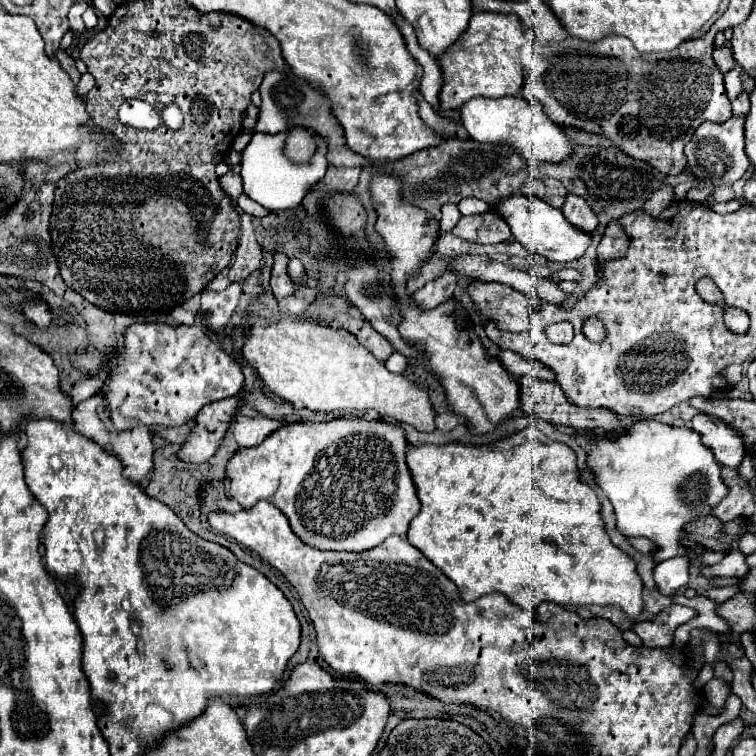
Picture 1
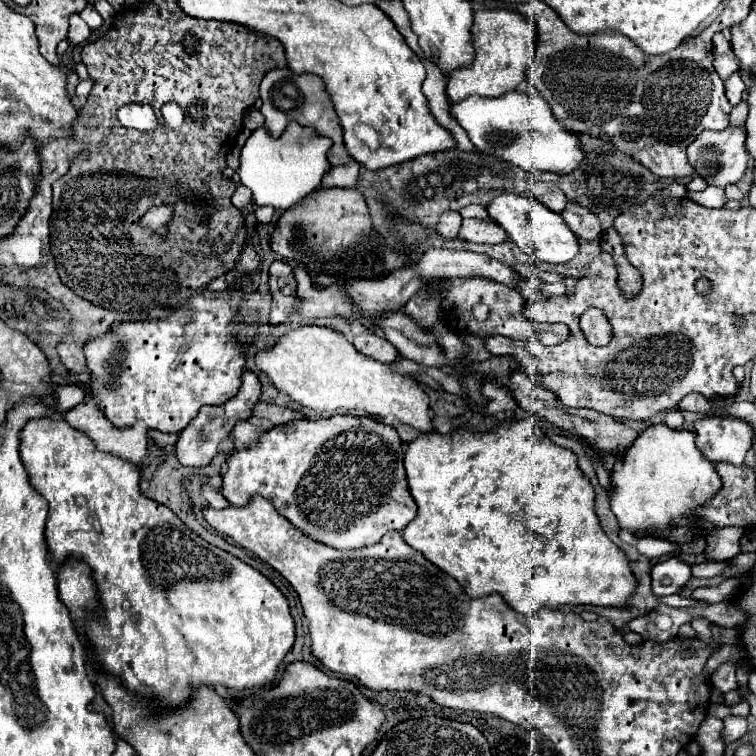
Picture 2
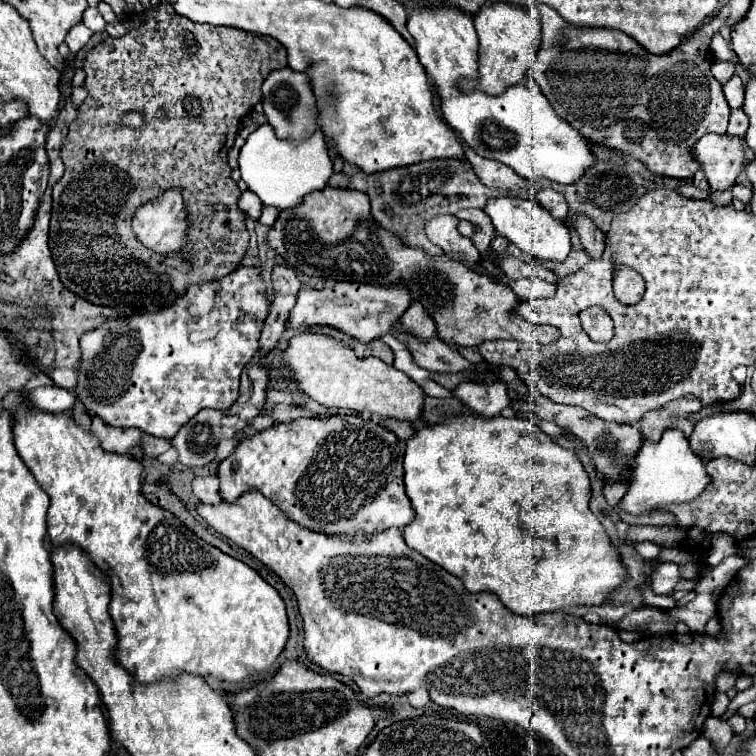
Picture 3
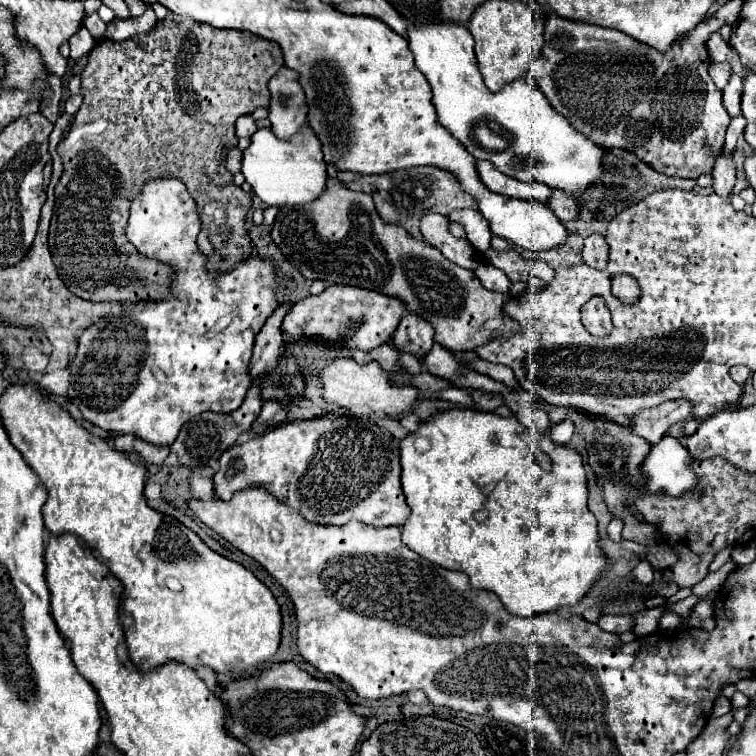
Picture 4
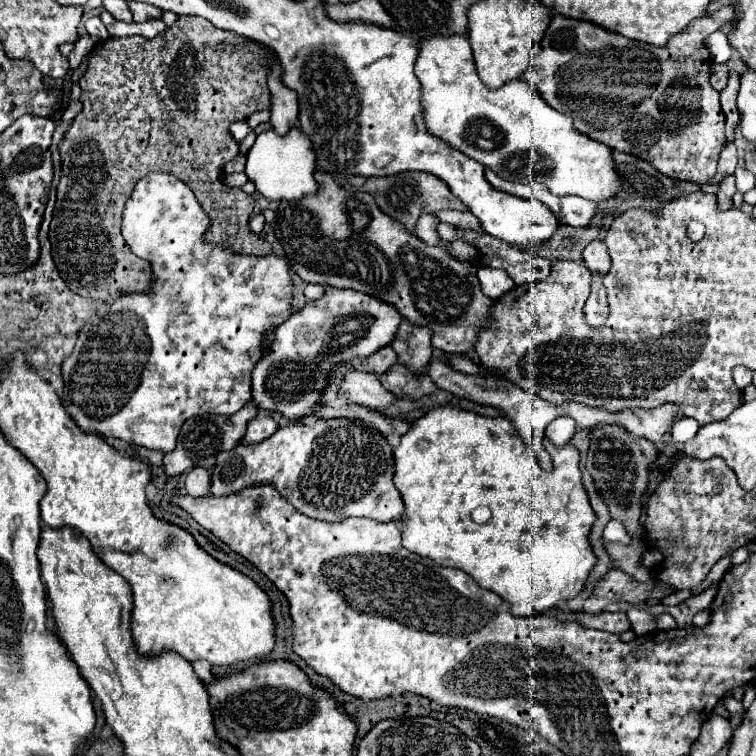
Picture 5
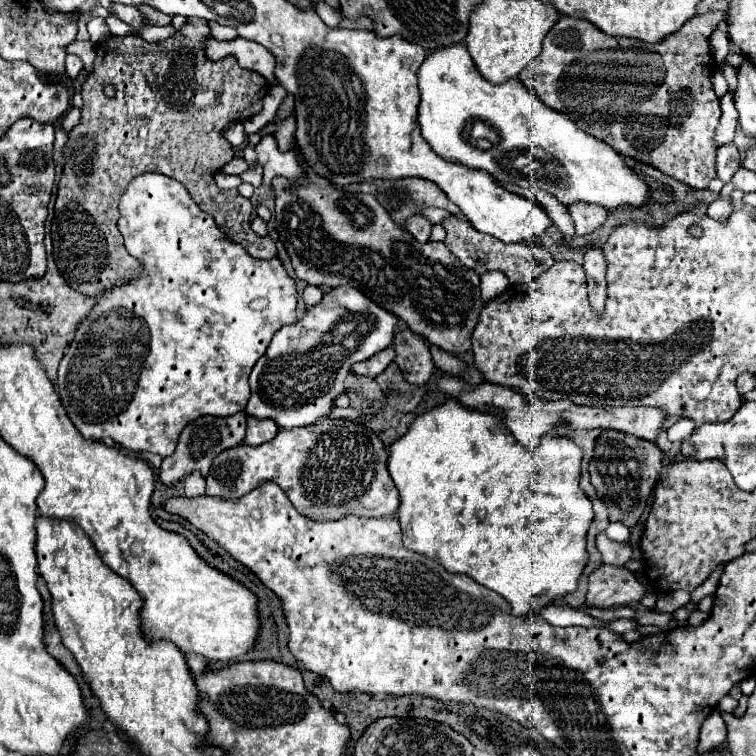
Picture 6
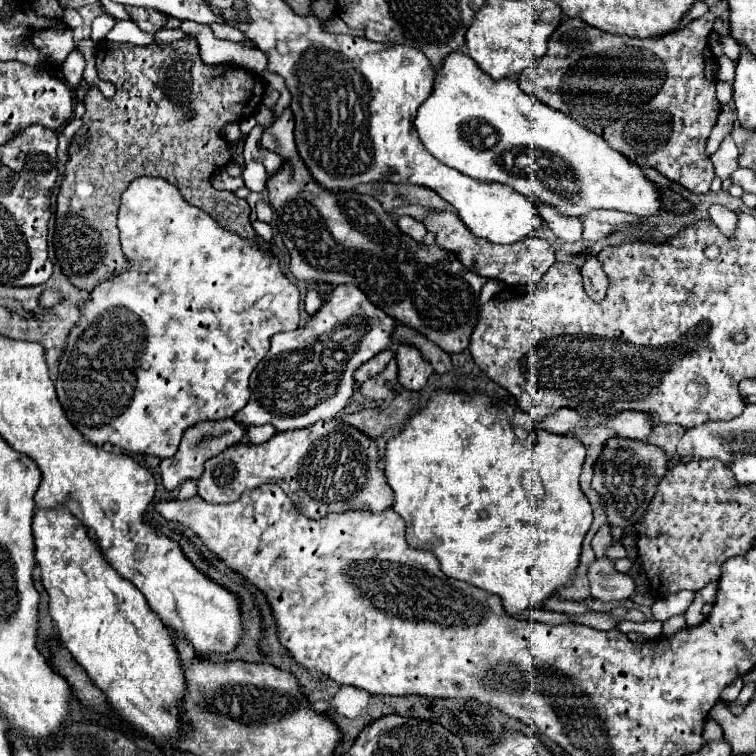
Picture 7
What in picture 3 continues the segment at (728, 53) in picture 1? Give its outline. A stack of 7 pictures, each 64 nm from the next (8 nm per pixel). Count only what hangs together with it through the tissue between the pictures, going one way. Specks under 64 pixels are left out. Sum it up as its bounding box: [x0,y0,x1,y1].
[712,60,736,84]

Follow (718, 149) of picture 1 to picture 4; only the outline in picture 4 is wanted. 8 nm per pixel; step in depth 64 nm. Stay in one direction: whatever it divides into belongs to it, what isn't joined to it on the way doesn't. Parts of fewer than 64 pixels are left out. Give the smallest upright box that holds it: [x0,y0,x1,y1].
[712,154,736,198]

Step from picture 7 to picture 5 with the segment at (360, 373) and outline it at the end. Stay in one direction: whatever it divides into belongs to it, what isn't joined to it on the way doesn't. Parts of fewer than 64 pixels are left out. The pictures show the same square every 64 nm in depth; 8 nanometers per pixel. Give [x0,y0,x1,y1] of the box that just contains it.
[352,346,396,374]

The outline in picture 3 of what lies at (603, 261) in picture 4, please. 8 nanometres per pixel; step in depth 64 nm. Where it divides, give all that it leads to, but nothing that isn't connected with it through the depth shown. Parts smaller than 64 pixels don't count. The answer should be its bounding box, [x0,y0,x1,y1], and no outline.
[574,216,606,260]

